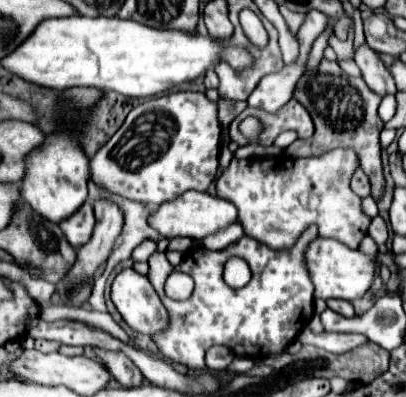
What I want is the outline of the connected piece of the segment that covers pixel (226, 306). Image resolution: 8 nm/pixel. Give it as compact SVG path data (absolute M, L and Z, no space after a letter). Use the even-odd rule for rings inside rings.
M317 226L303 230L299 240L285 250L271 250L265 244L243 236L235 244L223 250L207 250L197 246L185 252L183 262L179 264L181 272L187 272L195 280L195 290L189 300L177 302L165 296L163 284L167 276L175 270L163 252L155 252L149 258L149 282L159 294L161 302L169 312L169 324L163 332L153 336L159 352L175 362L189 366L191 370L205 370L205 354L211 346L225 346L235 356L247 356L251 360L263 360L271 354L281 354L297 338L297 334L311 322L313 306L313 288L303 266L303 252L311 240L317 236ZM239 256L247 260L251 268L251 282L245 288L233 290L223 280L223 266L229 258Z

